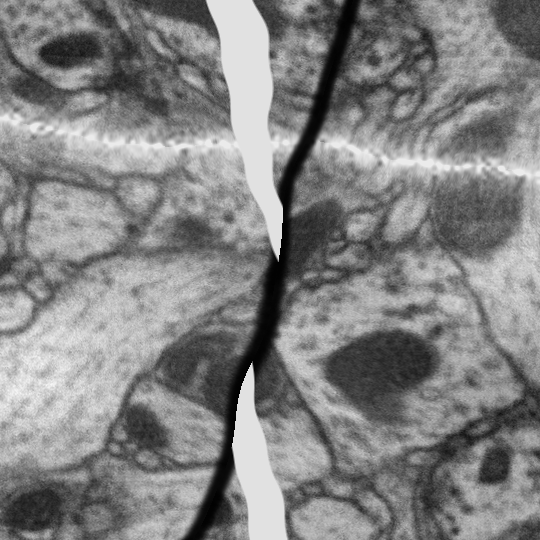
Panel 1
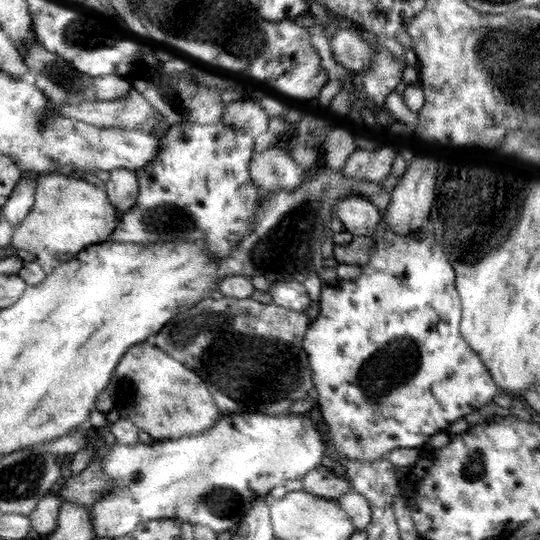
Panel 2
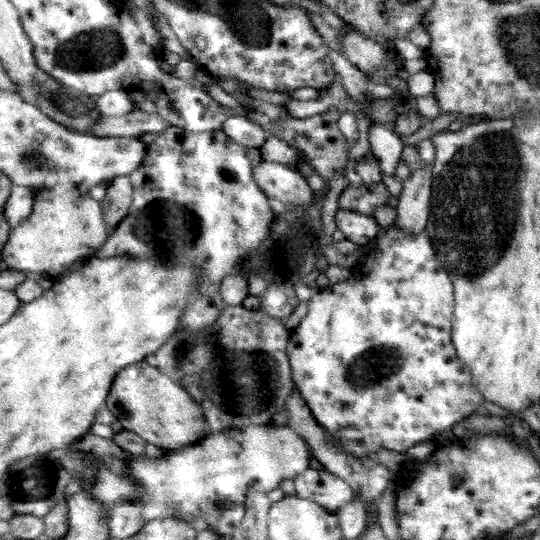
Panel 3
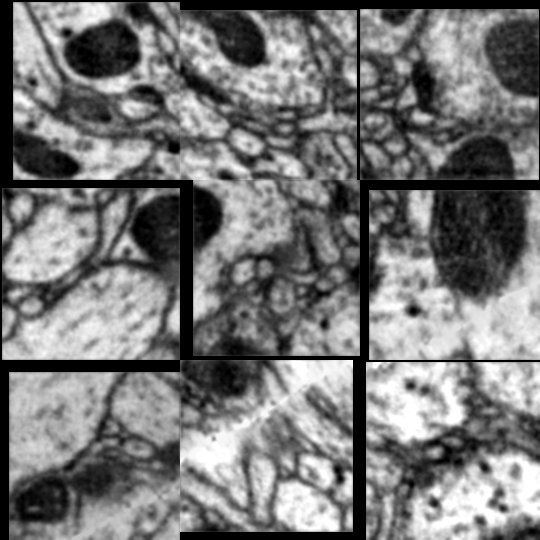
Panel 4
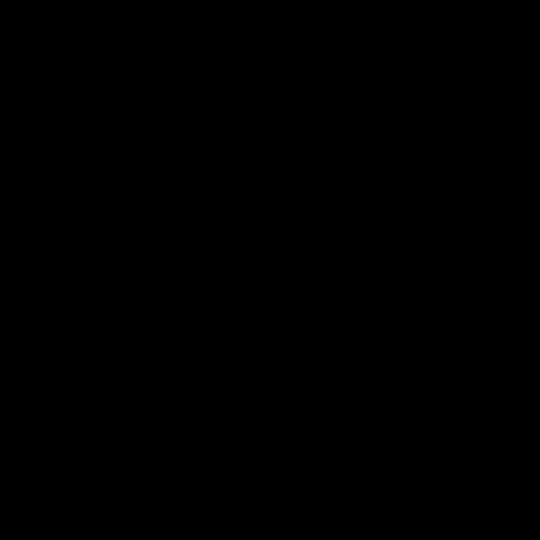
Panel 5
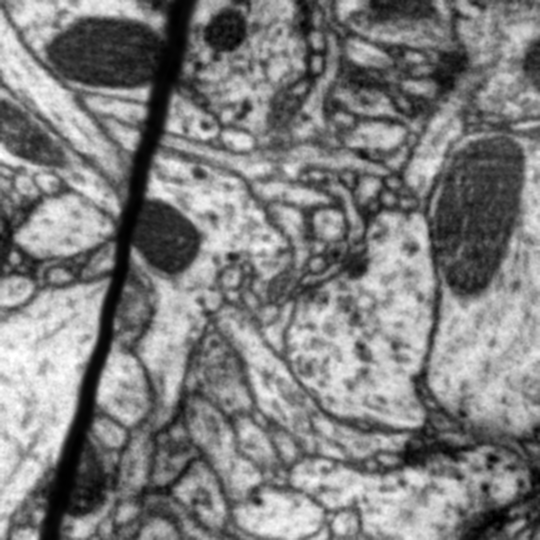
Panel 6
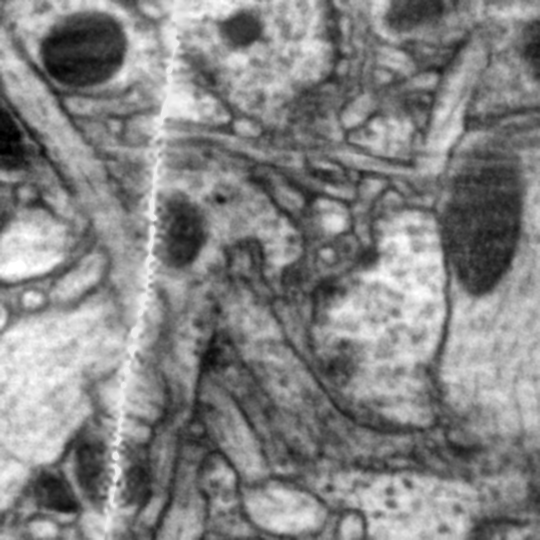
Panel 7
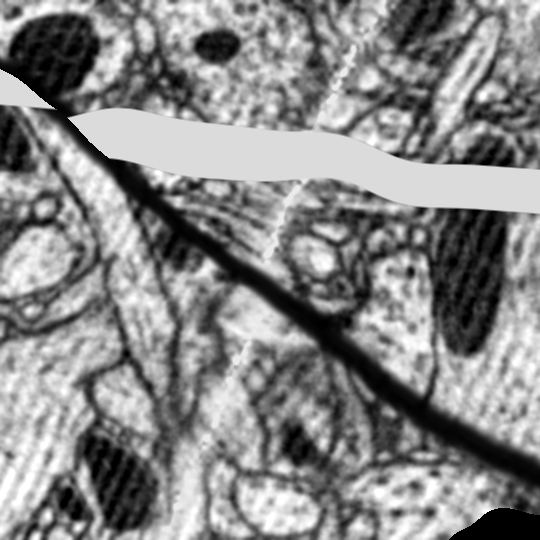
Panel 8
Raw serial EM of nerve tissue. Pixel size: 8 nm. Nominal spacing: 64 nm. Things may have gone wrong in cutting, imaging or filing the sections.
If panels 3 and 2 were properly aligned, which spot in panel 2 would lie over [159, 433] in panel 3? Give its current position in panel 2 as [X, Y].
[158, 419]

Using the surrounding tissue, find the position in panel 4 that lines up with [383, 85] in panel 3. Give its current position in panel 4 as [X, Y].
[374, 99]

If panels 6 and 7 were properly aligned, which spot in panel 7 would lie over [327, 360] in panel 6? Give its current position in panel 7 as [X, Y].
[350, 360]

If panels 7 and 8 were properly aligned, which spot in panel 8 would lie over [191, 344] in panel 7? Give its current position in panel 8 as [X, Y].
[196, 352]

